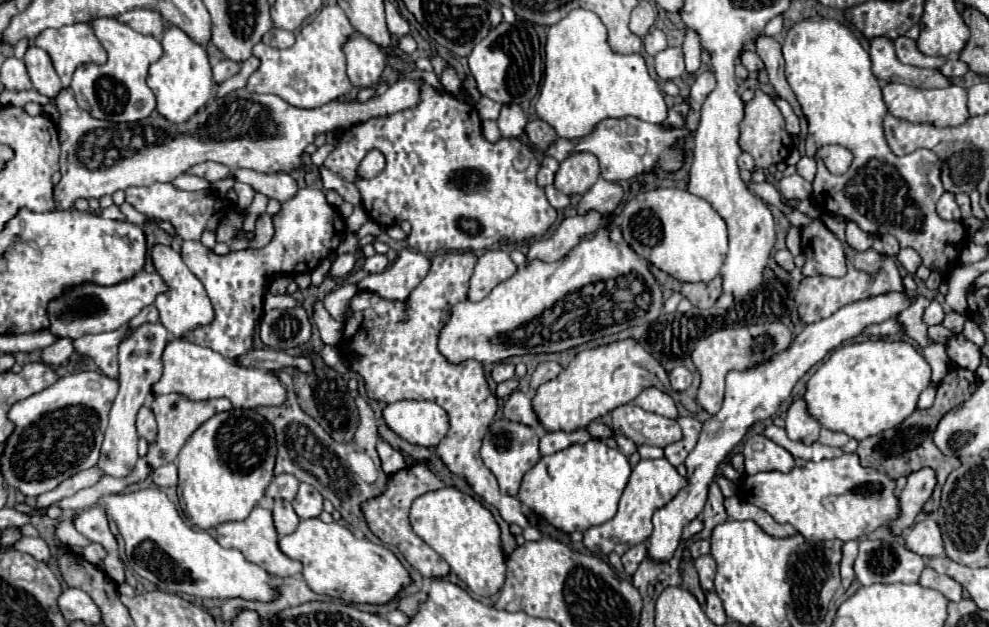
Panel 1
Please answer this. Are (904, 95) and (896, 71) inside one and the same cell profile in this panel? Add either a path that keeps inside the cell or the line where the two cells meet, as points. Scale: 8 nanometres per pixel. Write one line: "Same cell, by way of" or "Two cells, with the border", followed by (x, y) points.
Two cells, with the border (883, 84), (900, 83), (910, 85), (913, 87), (919, 87), (919, 89), (934, 89), (948, 87), (952, 82)

